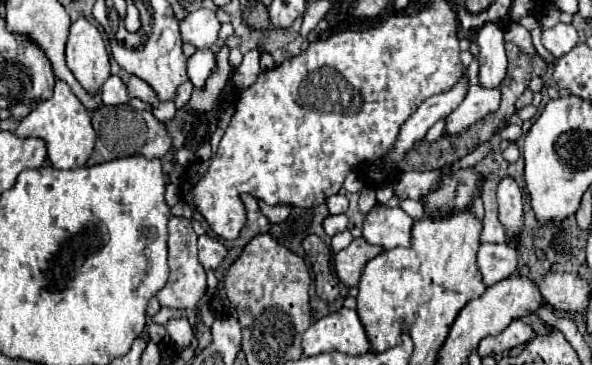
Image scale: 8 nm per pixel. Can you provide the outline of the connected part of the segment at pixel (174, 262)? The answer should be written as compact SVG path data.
M172 217L168 223L168 231L170 231L170 239L168 239L170 277L166 281L166 287L156 293L156 299L160 301L162 307L194 309L200 297L206 293L206 271L198 261L198 247L196 247L198 235L192 229L192 221L186 217Z

